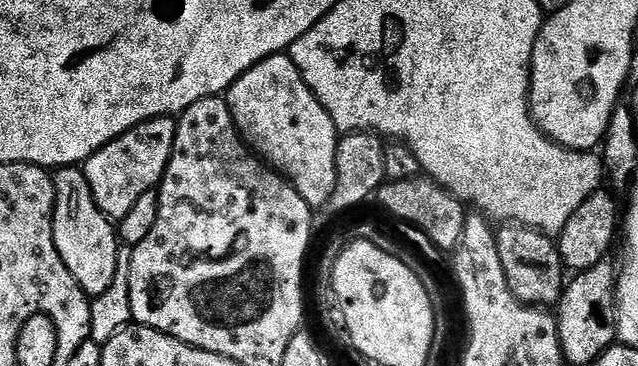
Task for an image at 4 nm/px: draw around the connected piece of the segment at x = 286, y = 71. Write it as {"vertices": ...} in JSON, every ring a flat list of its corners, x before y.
{"vertices":[[281,52,266,57,264,61,242,73,225,96,229,111,233,115,233,123,248,146,275,172,286,177,297,191,297,195,305,199,305,203,312,207,326,206,337,183,337,147,341,134,335,128,333,119,329,119,325,107,321,107,313,91,309,91,305,79,301,79,301,71,297,71,290,56]]}

